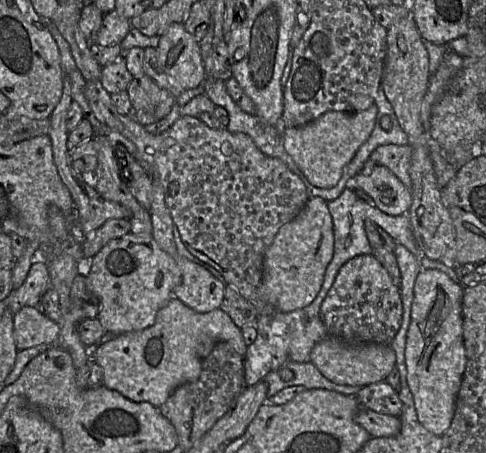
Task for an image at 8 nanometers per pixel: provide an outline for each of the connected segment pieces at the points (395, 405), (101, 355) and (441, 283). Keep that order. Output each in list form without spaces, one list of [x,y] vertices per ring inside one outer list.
[[[386,380],[361,387],[355,397],[360,405],[375,412],[400,417],[402,402],[397,393]]]
[[[173,296],[158,311],[153,326],[97,343],[91,355],[103,369],[104,386],[131,401],[149,402],[159,408],[179,386],[199,378],[202,361],[219,342],[229,343],[245,358],[248,346],[227,313],[221,309],[198,313]]]
[[[421,269],[414,285],[411,320],[406,335],[407,383],[420,423],[441,436],[450,427],[466,367],[463,342],[464,287],[437,269]]]

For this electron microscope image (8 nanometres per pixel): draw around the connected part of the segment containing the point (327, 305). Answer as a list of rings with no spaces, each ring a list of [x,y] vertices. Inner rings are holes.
[[[373,254],[358,255],[348,260],[339,269],[320,307],[321,319],[328,334],[348,343],[390,344],[400,328],[402,314],[400,288],[392,282],[386,269]]]

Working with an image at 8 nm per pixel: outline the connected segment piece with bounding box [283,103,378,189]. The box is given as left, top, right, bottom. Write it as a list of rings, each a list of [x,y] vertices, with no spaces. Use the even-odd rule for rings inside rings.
[[[375,103],[368,109],[357,112],[327,111],[302,126],[284,128],[284,149],[313,186],[332,188],[339,182],[344,167],[370,137],[377,113]]]

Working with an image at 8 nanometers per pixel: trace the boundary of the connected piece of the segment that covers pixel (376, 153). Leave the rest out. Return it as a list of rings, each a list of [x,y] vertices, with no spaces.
[[[409,144],[381,145],[372,152],[363,169],[372,169],[376,165],[385,166],[411,190],[412,181],[409,173],[411,155],[412,147]]]

